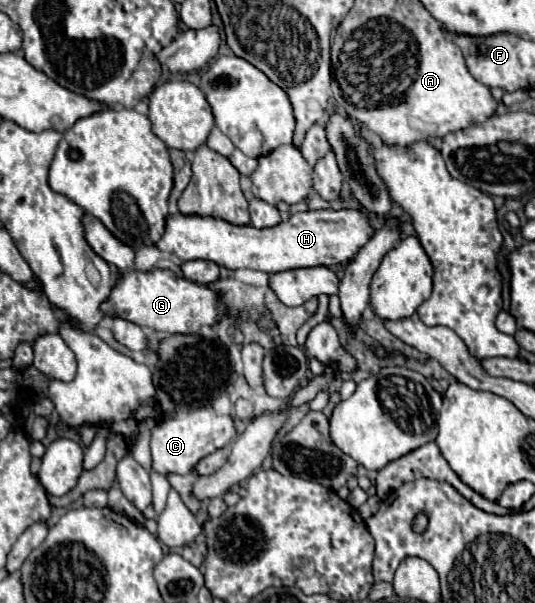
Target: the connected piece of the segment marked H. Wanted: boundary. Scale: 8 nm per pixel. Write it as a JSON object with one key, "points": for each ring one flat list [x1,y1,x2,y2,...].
{"points":[[319,209,295,213,269,229,255,229,251,225,231,225,223,219,199,215,169,215,165,235,157,243,159,249,171,251,183,261,211,259,227,269,255,269,265,273,279,273,303,267,331,267,349,263,361,247,375,235,367,213,361,209]]}

